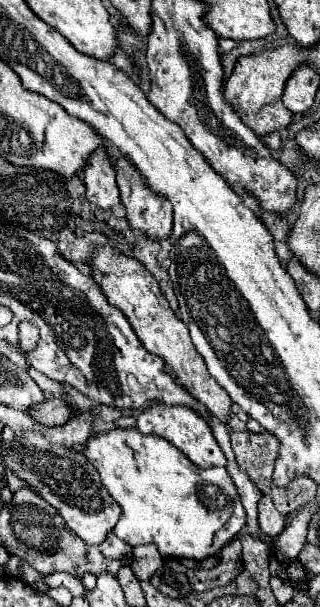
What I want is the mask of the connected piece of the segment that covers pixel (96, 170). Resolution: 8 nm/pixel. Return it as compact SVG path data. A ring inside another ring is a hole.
M98 148L92 156L88 166L84 168L84 186L86 198L102 210L114 208L120 204L120 192L116 186L116 172L106 156L104 148Z

